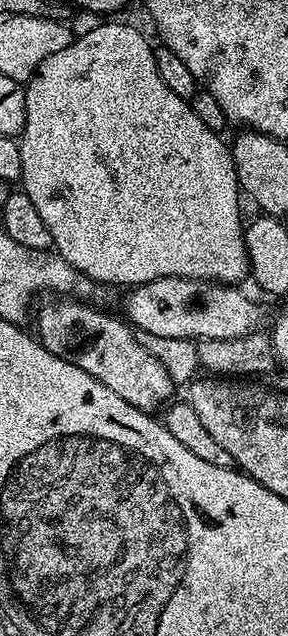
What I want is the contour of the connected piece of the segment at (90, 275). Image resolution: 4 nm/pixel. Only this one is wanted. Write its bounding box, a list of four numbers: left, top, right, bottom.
[18,21,249,289]

